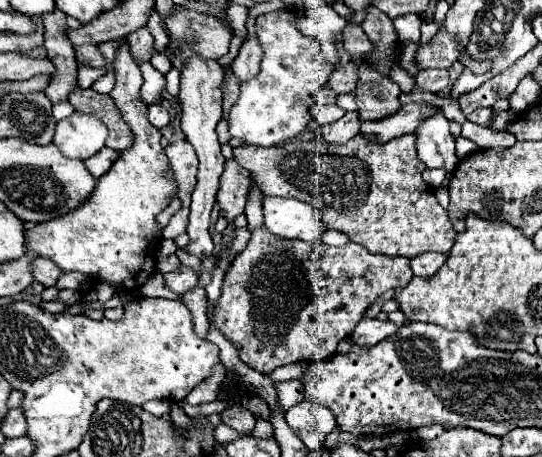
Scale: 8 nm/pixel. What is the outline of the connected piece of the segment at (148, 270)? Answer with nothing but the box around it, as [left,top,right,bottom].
[27,44,175,292]

